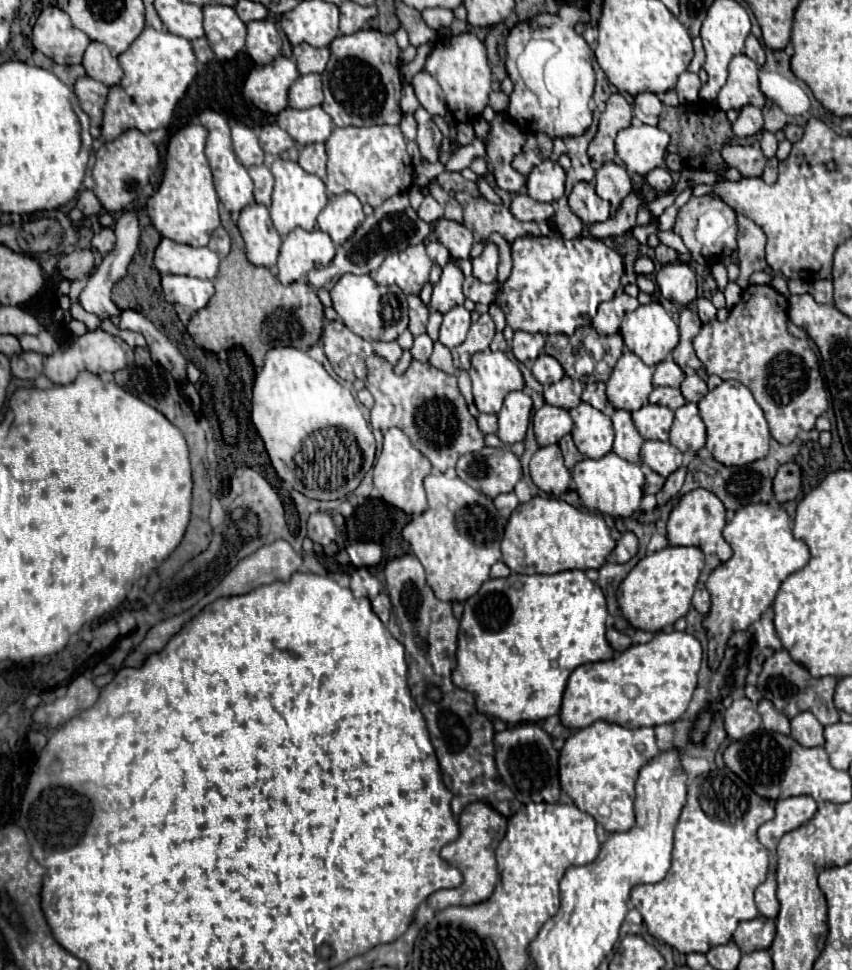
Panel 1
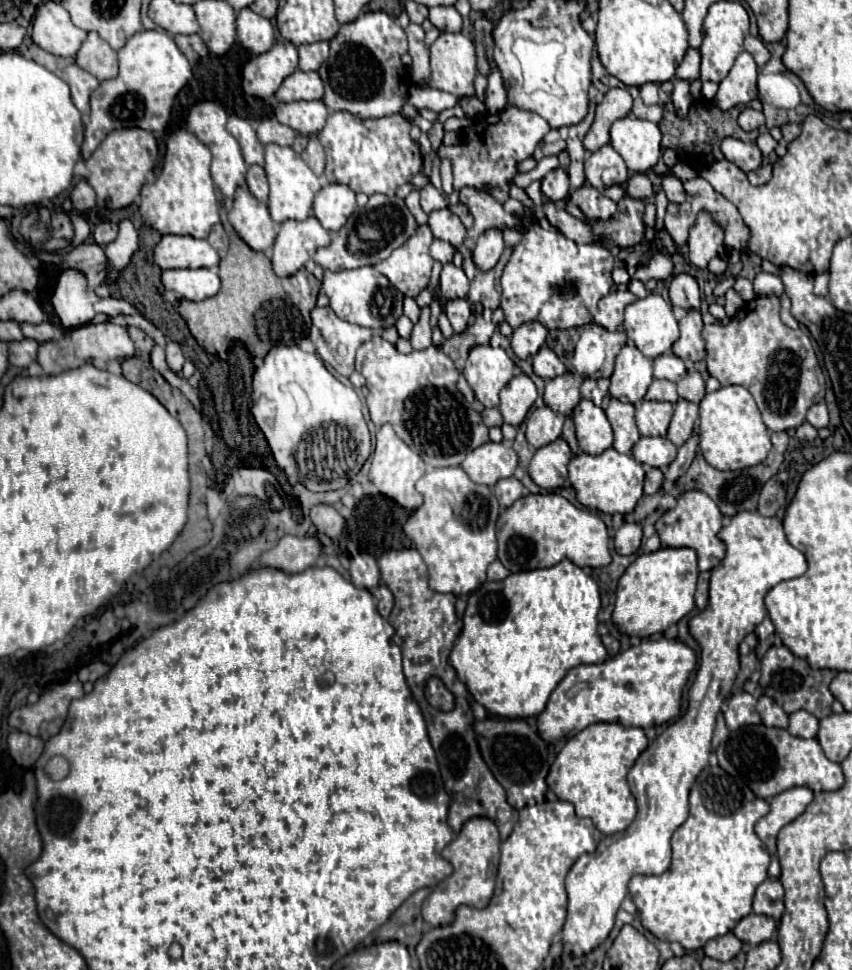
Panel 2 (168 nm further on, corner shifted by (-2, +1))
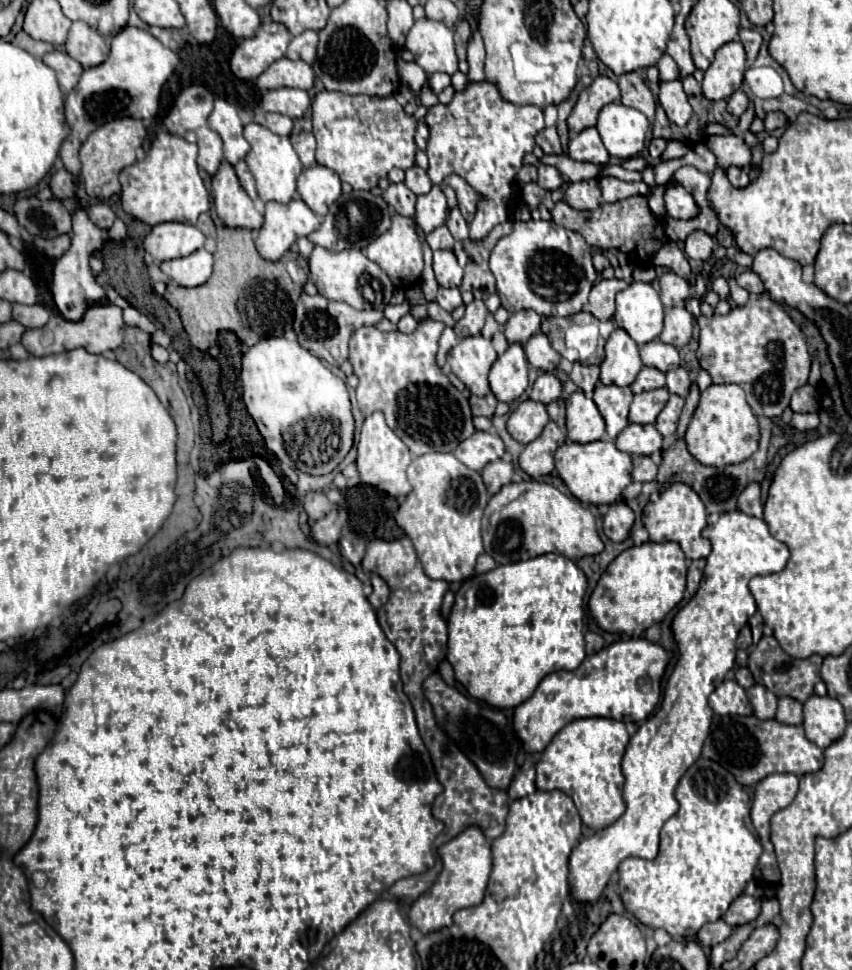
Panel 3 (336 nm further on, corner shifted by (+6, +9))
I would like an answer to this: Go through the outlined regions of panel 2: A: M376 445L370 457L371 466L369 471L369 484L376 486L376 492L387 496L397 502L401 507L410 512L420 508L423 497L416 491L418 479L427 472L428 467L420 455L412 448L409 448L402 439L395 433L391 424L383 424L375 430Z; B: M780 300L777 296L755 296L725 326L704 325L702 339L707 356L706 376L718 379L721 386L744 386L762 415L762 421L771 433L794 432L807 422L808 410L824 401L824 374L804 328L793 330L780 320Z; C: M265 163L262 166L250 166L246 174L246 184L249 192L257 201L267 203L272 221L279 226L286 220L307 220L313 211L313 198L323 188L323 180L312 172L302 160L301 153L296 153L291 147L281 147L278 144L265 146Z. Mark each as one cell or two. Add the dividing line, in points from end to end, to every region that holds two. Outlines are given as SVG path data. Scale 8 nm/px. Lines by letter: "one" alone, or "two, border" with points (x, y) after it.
A: one
B: one
C: two, border (264, 168), (268, 183), (268, 202)

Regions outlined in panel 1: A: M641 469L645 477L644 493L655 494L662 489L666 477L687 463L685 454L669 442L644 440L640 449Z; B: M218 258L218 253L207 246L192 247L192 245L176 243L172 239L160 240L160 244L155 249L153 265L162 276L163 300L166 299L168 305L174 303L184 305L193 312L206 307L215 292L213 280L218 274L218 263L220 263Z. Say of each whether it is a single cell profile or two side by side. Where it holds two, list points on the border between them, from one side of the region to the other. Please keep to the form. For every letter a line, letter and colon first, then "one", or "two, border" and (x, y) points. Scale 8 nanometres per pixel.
A: two, border (641, 464), (646, 464), (665, 478)
B: two, border (162, 276), (168, 273), (188, 274), (212, 280)

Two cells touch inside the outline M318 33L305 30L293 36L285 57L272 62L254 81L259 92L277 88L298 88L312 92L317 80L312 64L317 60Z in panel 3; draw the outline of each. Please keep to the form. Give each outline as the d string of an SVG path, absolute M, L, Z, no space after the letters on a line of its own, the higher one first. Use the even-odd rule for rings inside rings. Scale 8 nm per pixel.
M305 30L302 34L293 36L288 44L285 57L290 60L300 60L312 65L317 60L318 33L314 30Z
M283 57L272 62L254 81L259 92L277 88L298 88L312 92L312 86L317 86L313 67L300 60L290 60Z

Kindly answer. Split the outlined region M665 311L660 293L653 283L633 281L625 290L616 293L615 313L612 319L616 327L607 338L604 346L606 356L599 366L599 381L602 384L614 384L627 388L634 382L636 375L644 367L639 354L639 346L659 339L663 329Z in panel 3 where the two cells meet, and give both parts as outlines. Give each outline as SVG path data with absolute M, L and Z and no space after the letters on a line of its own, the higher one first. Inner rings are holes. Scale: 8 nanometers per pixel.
M633 281L616 293L612 320L617 327L626 330L639 347L659 339L665 311L653 283Z
M615 327L604 346L604 361L601 362L599 381L627 388L634 382L644 363L639 347L626 330Z

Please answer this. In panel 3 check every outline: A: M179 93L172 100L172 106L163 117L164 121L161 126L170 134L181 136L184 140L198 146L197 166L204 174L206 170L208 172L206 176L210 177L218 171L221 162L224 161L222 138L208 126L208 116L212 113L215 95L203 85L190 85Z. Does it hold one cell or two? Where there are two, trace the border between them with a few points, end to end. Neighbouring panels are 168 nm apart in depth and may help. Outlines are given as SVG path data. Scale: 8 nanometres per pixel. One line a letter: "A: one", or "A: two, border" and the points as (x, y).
A: one

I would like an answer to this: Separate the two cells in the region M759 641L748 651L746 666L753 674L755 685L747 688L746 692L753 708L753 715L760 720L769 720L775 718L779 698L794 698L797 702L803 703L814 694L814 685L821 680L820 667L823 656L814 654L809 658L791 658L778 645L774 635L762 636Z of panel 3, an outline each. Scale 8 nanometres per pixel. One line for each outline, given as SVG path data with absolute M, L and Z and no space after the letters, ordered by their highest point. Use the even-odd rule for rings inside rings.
M762 636L756 646L748 651L747 667L753 674L755 683L766 686L768 690L777 696L794 698L797 702L803 703L814 694L814 685L821 680L820 667L822 666L823 656L817 654L809 658L791 658L778 641L772 636Z
M762 684L752 685L746 689L747 698L753 708L753 715L760 720L769 720L775 718L777 712L778 698L771 690Z

